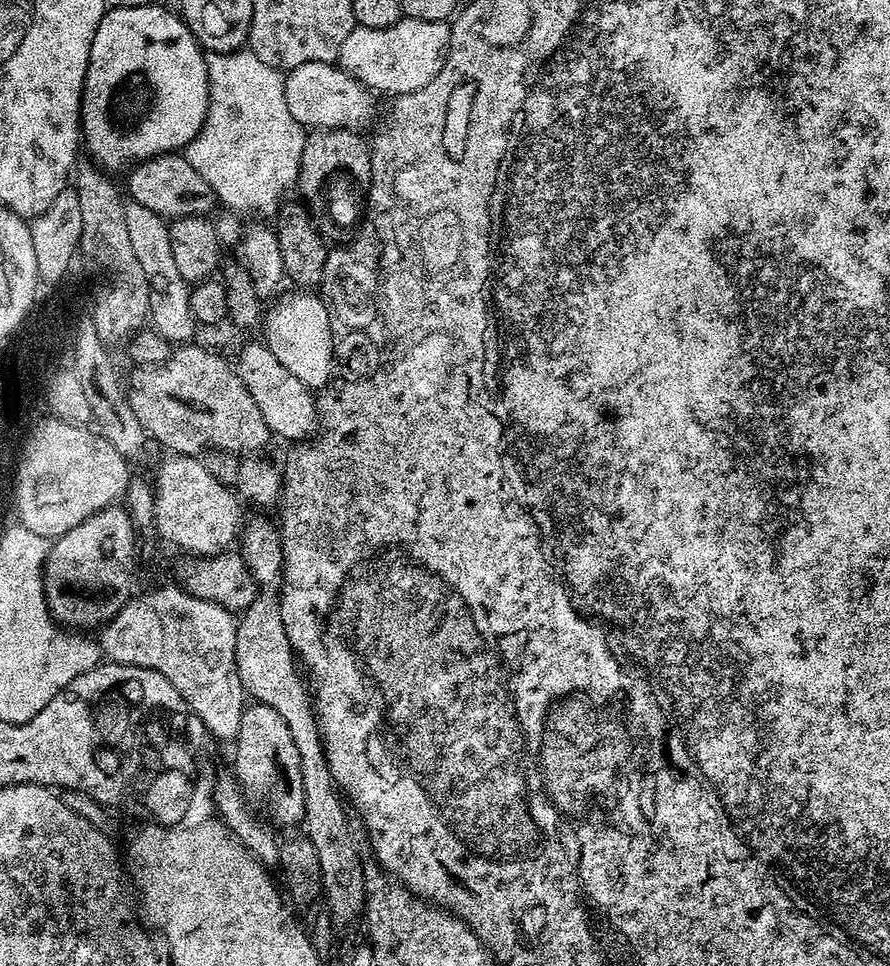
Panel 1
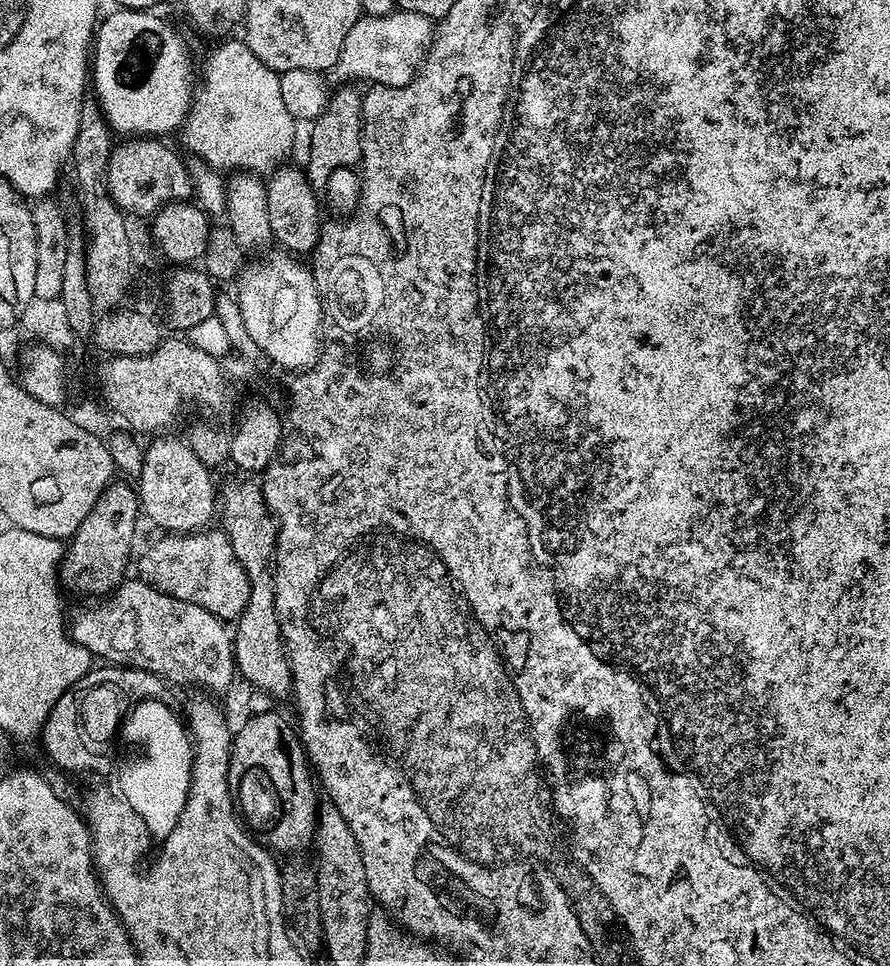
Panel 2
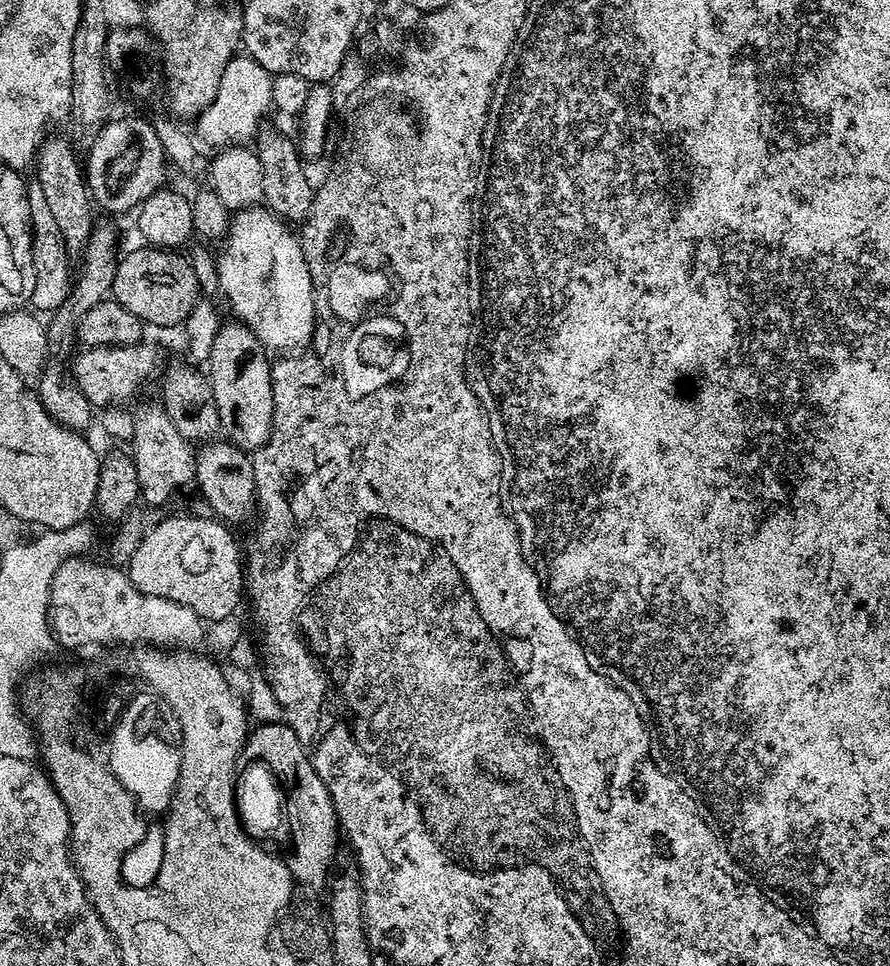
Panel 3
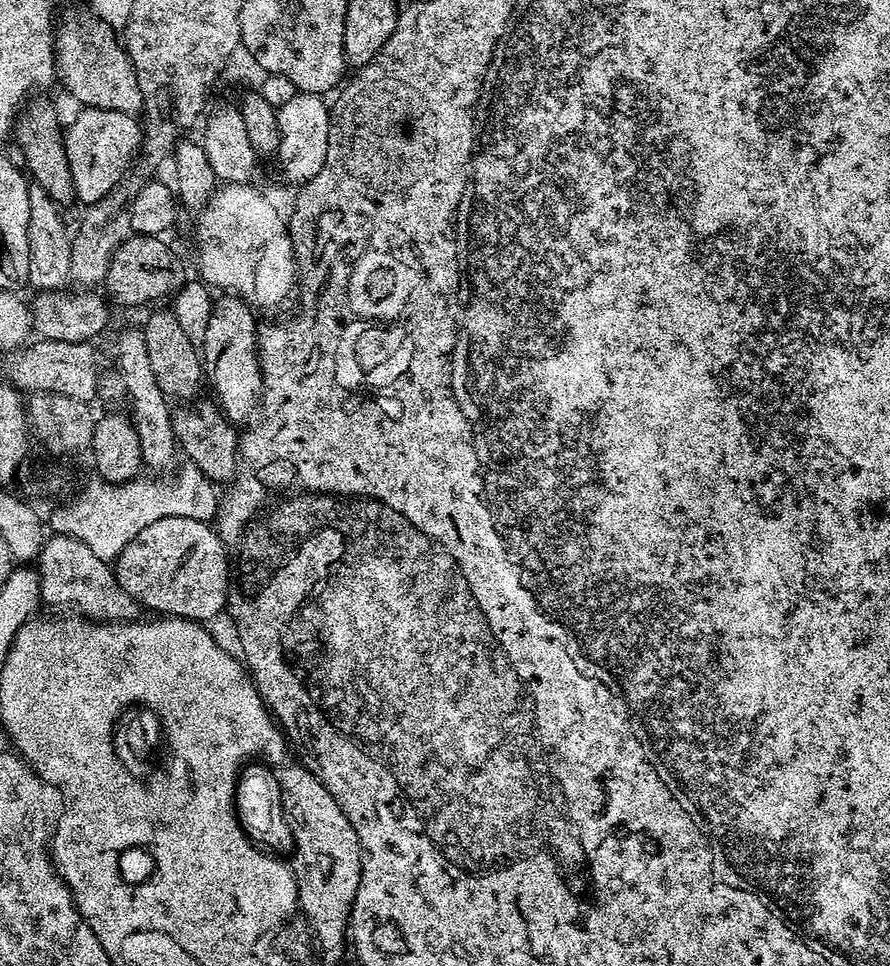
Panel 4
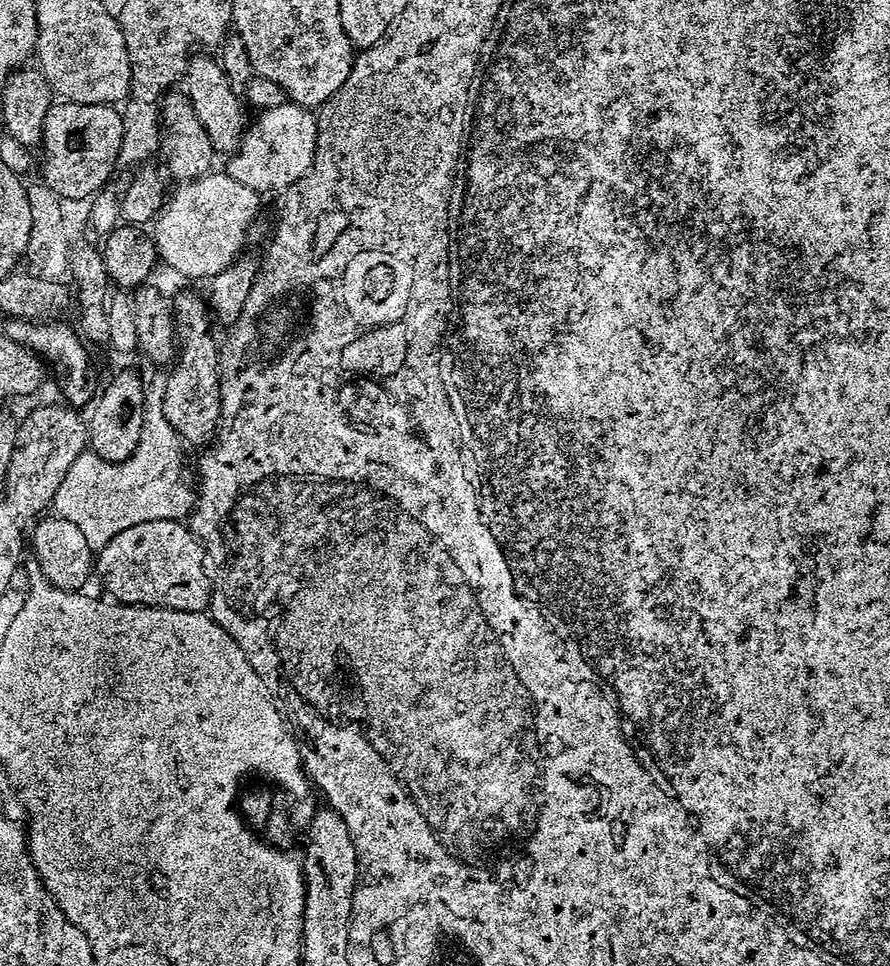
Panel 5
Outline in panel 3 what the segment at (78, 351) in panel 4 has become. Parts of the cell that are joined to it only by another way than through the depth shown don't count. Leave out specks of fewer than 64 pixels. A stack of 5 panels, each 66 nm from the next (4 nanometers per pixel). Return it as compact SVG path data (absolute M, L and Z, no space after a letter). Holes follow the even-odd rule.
M139 342L128 347L84 348L70 363L70 375L76 385L86 394L93 409L103 410L109 406L120 406L128 400L152 375L160 364L156 348L147 342Z

